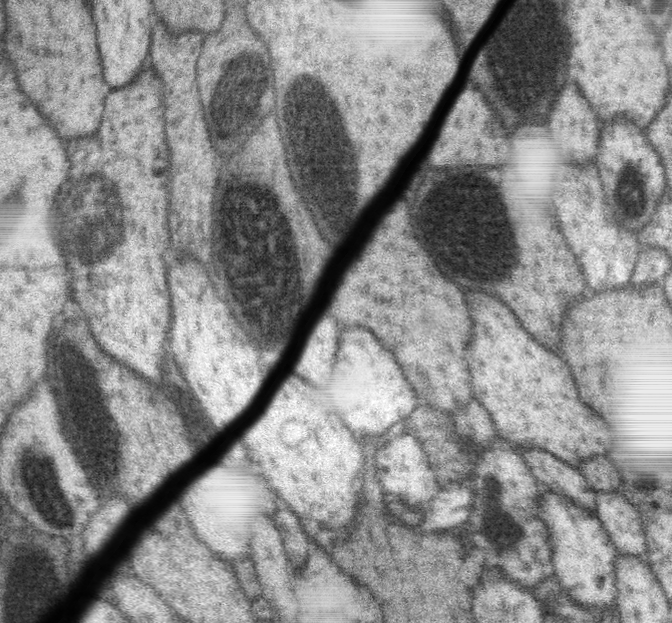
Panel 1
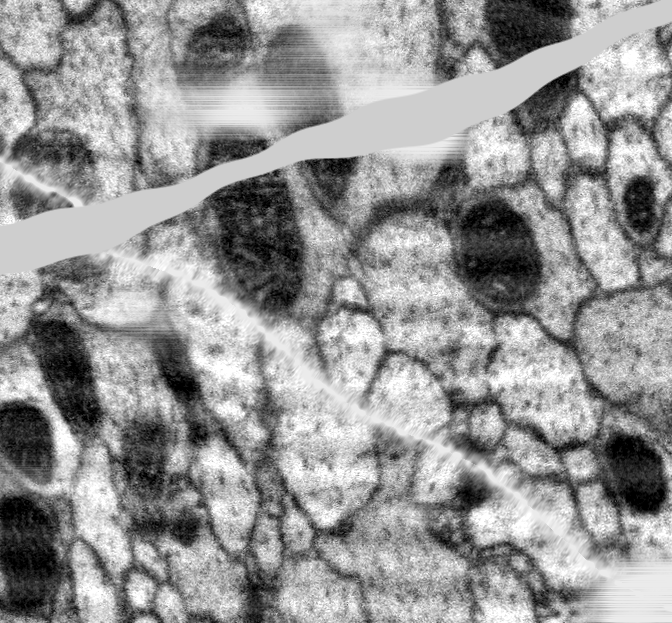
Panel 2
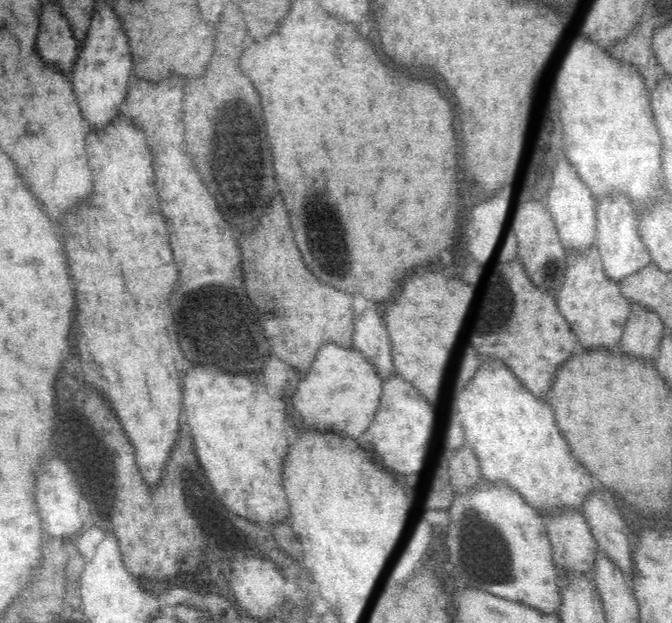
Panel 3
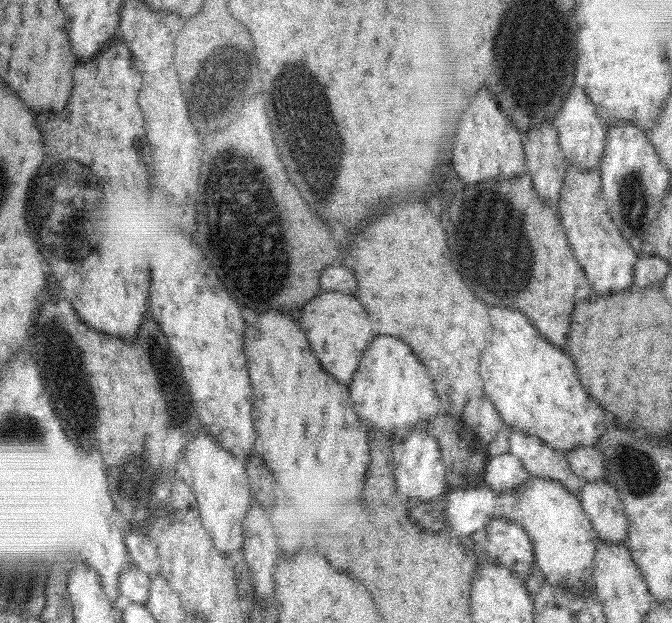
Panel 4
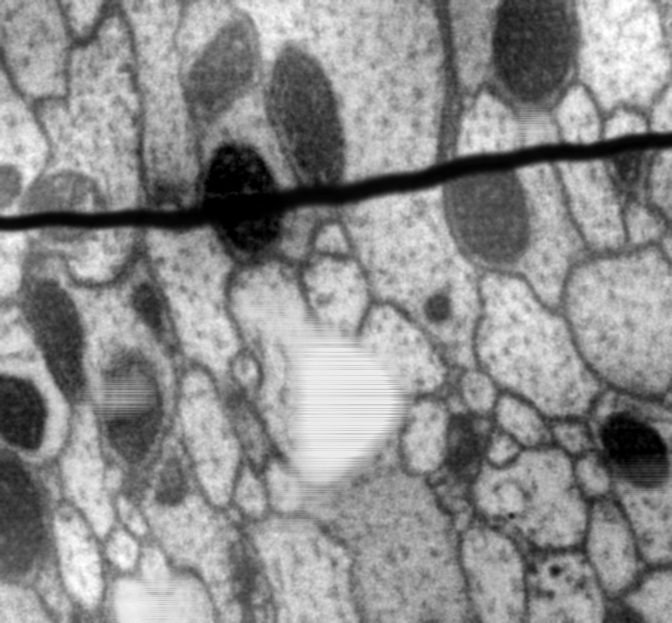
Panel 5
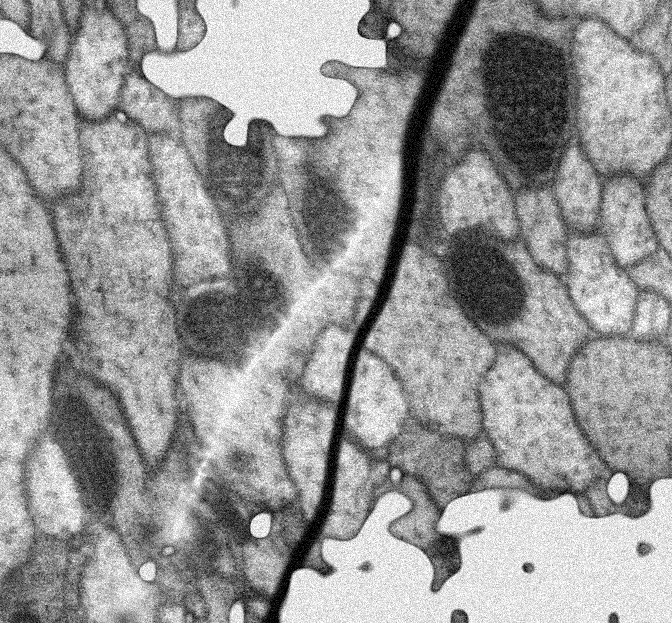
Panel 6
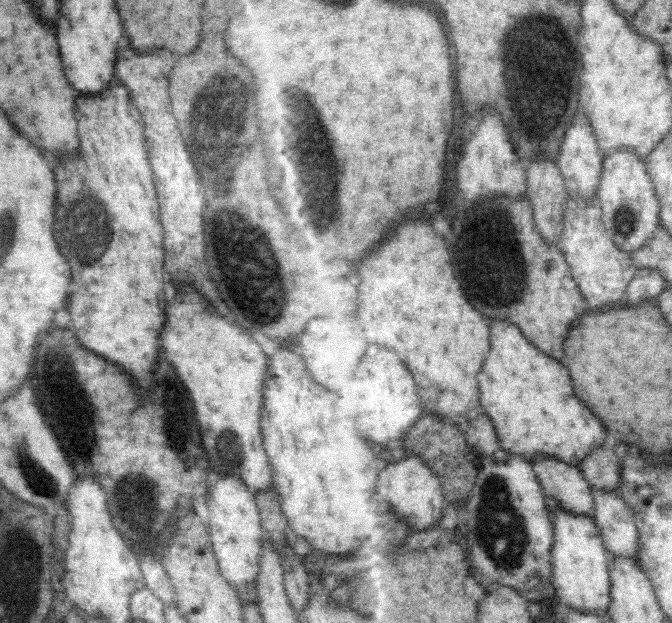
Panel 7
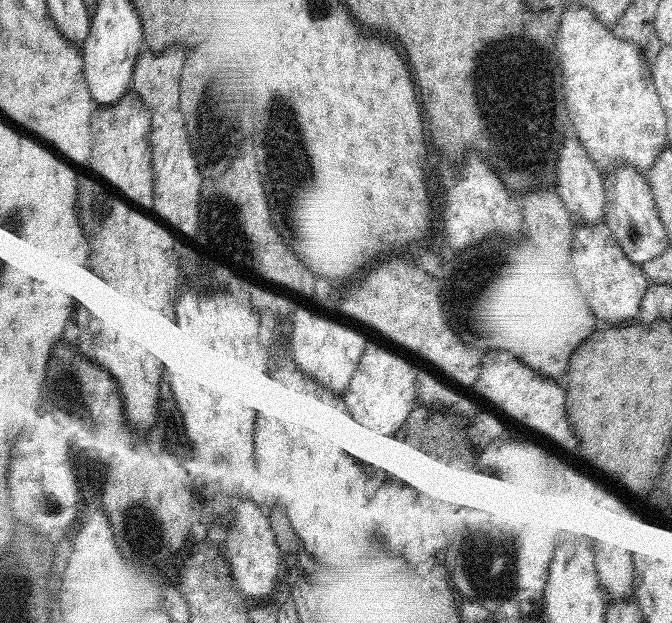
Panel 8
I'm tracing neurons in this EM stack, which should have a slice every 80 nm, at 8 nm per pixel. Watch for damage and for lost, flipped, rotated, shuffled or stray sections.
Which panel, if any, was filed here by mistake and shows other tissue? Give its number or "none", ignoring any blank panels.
none

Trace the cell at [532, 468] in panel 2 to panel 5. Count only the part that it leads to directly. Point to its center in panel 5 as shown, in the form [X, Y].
[518, 416]

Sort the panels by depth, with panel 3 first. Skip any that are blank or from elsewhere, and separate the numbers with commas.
3, 6, 8, 7, 1, 4, 2, 5

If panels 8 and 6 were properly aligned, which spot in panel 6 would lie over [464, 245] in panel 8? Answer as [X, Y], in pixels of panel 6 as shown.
[458, 214]

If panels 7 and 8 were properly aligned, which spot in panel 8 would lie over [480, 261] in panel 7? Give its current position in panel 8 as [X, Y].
[472, 286]

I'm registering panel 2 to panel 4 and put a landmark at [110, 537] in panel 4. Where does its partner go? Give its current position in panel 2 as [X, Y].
[121, 552]

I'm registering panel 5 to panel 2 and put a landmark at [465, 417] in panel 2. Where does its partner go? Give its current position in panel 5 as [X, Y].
[457, 394]

